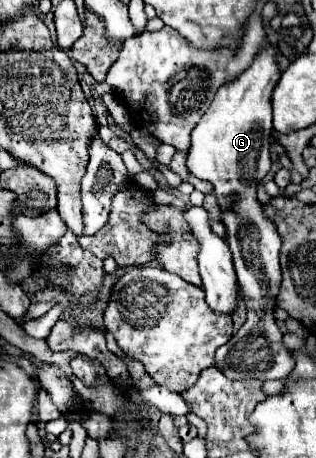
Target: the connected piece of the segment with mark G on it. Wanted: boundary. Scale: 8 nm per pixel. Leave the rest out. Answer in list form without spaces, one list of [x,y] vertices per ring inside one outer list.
[[[267,47],[255,61],[253,65],[243,71],[233,83],[225,83],[219,87],[211,107],[205,111],[201,117],[199,125],[191,133],[191,147],[187,153],[187,171],[191,171],[195,177],[209,181],[215,191],[215,199],[219,203],[219,209],[223,209],[223,225],[227,229],[225,241],[233,253],[233,265],[237,271],[239,287],[245,297],[247,305],[247,321],[243,327],[231,337],[229,343],[217,349],[215,361],[217,369],[223,371],[229,379],[287,379],[287,375],[295,367],[295,357],[293,353],[283,345],[283,333],[279,331],[279,325],[275,321],[275,299],[279,295],[279,283],[281,283],[281,267],[279,267],[279,251],[281,251],[281,239],[277,233],[275,223],[263,213],[263,205],[257,199],[257,185],[261,179],[269,173],[271,169],[271,157],[269,157],[269,145],[271,145],[271,95],[273,89],[281,77],[281,71],[275,63],[275,47]]]

